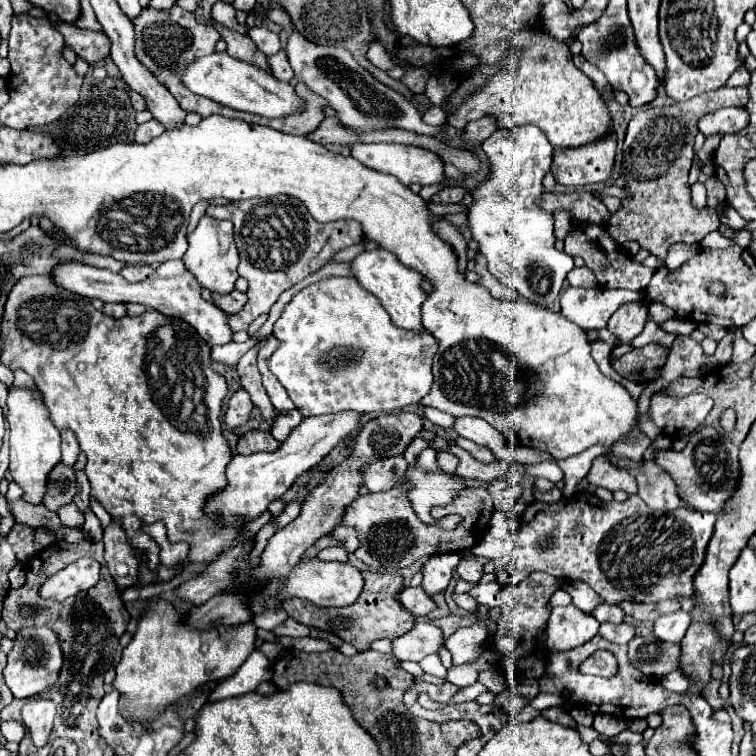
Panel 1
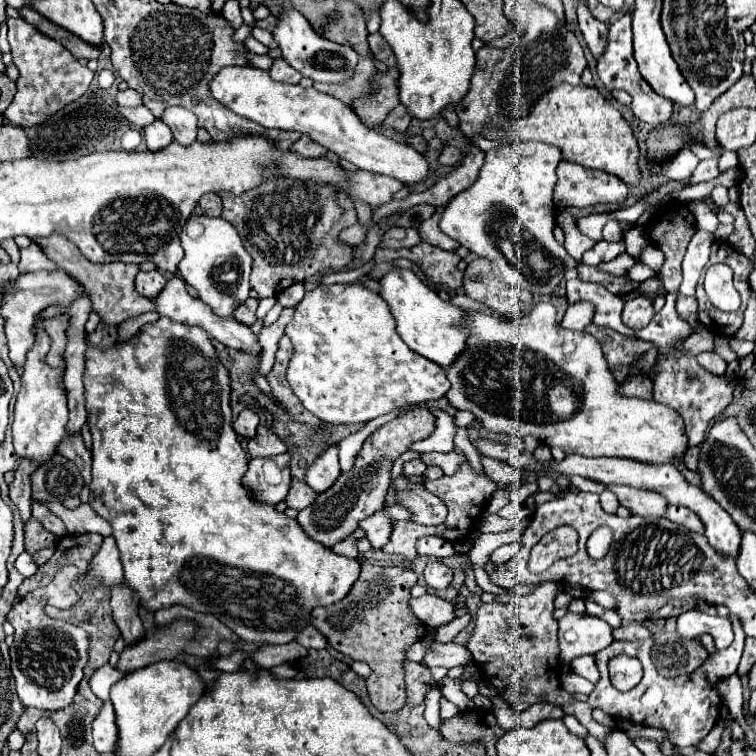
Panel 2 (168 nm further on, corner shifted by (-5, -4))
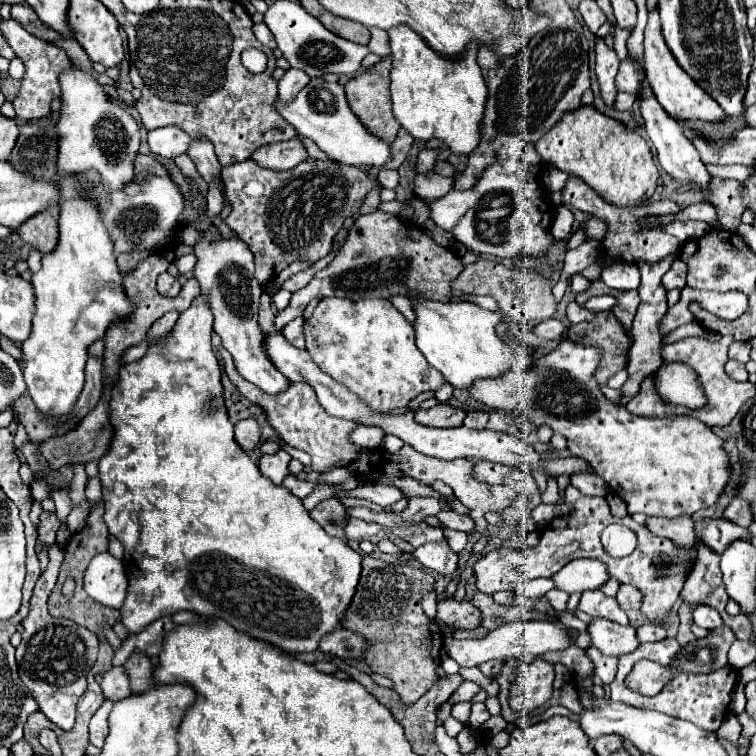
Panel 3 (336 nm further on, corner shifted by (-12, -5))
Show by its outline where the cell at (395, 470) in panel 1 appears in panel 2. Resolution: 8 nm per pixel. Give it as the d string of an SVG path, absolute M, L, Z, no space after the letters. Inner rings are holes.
M405 474L393 480L395 504L411 512L411 520L425 526L443 524L447 518L447 506L433 496L421 482L409 480Z

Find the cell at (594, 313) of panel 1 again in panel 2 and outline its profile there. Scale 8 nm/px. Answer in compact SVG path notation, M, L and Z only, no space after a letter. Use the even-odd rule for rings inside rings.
M585 300L575 302L567 308L561 326L571 328L571 330L585 330L591 324L593 314L595 314L595 306L591 302L585 302Z

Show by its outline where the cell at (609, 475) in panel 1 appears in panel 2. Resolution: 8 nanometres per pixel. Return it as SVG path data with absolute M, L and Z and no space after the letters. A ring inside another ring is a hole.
M621 484L607 486L607 490L611 490L619 498L621 506L629 508L631 514L637 514L637 516L663 516L665 514L667 500L657 492L631 490L629 486L621 486Z

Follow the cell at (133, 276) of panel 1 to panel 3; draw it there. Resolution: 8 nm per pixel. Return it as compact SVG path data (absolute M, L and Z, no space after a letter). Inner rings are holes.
M162 273L158 277L158 293L162 297L176 297L180 293L180 289L182 289L180 281L176 277L172 277L170 273Z

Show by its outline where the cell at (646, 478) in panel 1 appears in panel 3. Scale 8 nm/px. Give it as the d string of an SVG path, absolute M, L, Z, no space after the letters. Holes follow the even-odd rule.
M706 519L706 521L698 521L694 523L694 531L696 537L700 541L704 541L708 547L712 547L716 553L724 551L724 547L728 547L728 543L734 543L734 539L748 539L748 529L730 523L726 519Z

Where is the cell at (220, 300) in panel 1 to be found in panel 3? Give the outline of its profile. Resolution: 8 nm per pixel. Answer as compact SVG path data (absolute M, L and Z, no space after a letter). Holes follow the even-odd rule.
M264 293L262 299L260 299L260 315L258 315L258 321L260 321L260 327L266 331L266 333L276 333L276 327L272 327L274 323L274 311L272 311L272 299Z

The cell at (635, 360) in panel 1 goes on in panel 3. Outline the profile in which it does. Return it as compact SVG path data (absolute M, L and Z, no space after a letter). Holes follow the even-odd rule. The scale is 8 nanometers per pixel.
M598 311L596 319L572 325L566 333L568 341L598 347L602 351L600 365L594 373L600 385L606 385L608 377L620 369L626 369L626 353L630 349L630 337L616 321L612 311Z

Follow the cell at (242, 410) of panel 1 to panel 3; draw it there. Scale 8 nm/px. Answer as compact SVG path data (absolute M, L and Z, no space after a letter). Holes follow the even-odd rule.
M244 419L234 427L234 439L244 451L252 451L260 441L260 427L254 419Z

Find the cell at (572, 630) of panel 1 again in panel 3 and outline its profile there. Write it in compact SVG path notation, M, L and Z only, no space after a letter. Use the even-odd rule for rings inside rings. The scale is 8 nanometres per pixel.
M592 619L590 623L592 645L598 647L604 655L628 655L632 653L640 641L636 637L636 629L630 625L618 625L608 619Z

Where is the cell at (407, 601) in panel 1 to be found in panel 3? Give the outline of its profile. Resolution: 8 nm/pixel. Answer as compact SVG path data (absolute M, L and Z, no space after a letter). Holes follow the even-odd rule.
M440 601L438 603L438 619L456 631L470 631L480 627L482 611L474 607L470 601Z

